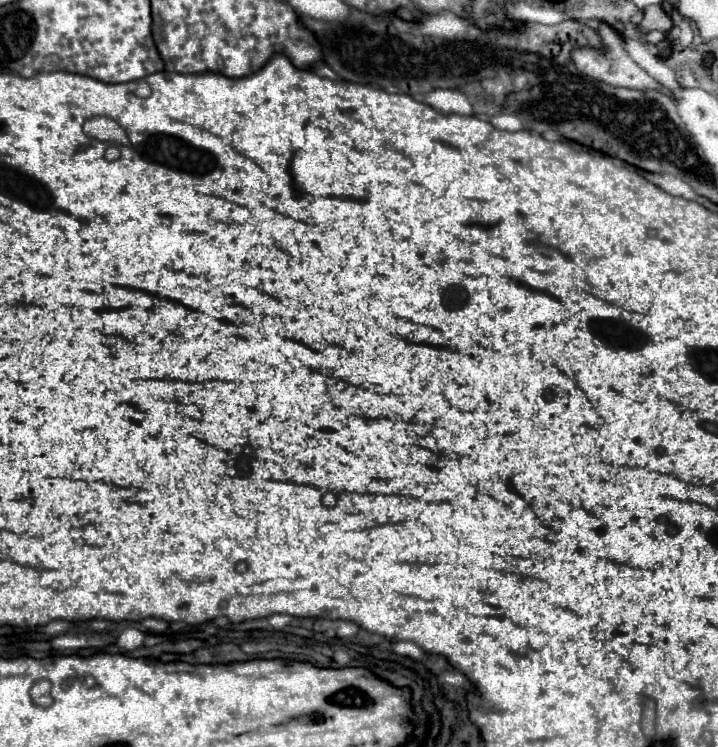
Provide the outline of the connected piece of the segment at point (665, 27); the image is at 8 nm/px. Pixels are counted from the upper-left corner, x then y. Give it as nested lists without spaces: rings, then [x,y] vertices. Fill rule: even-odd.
[[[648,6],[648,8],[644,8],[644,16],[642,16],[638,28],[640,28],[642,32],[652,32],[652,30],[668,32],[668,30],[672,28],[672,20],[670,20],[670,16],[664,12],[662,6]]]

